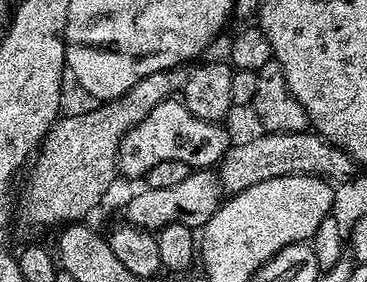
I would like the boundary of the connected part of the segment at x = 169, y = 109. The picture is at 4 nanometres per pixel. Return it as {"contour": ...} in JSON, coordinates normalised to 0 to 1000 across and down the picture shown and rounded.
{"contour":[[[466,344],[409,387],[406,408],[341,475],[327,514],[322,606],[330,624],[351,621],[381,642],[401,606],[431,585],[431,571],[496,571],[518,599],[578,599],[610,560],[624,518],[621,465],[610,443],[529,415],[499,358]]]}

